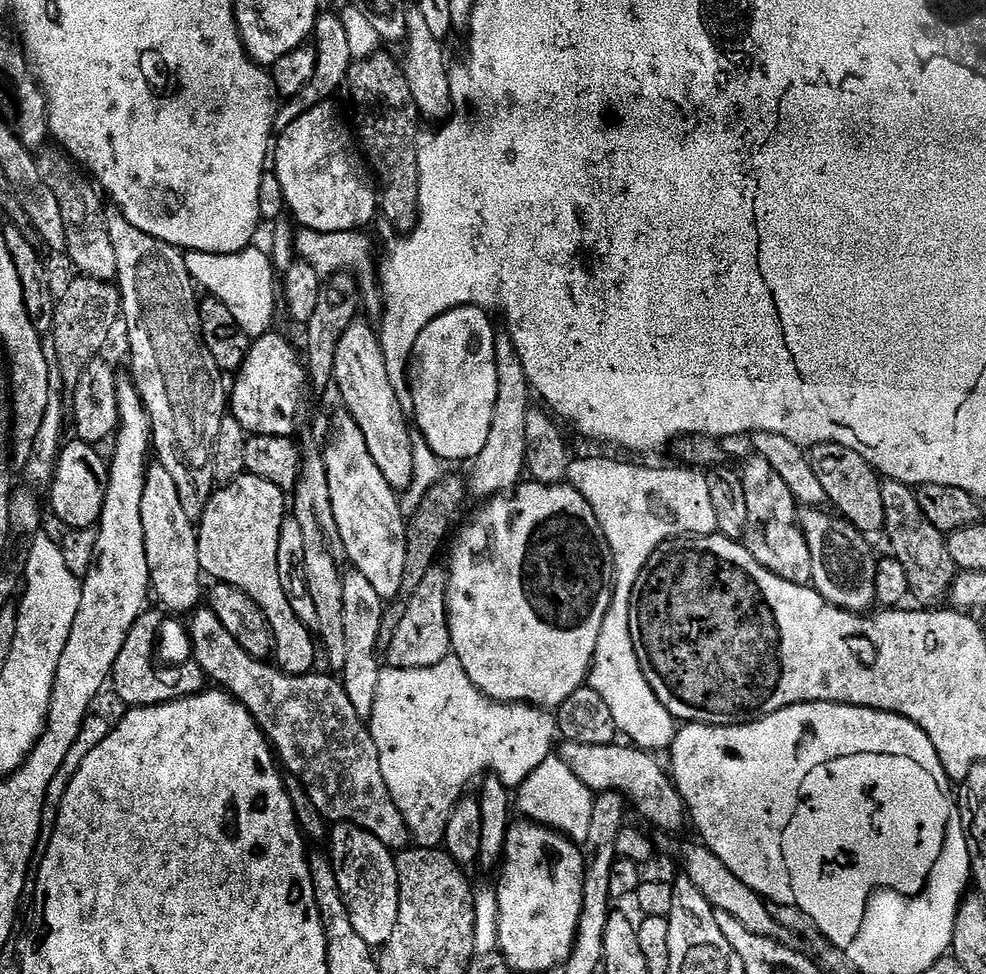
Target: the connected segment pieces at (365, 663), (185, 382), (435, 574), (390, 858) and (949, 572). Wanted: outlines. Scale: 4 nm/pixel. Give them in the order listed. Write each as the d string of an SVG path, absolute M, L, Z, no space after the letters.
M354 570L344 572L342 615L346 630L346 666L342 673L342 683L346 690L346 698L350 698L354 710L358 710L358 718L365 722L371 721L374 698L378 698L378 680L382 671L378 634L382 630L385 607L386 602L375 593L374 586L370 586L364 575Z
M119 210L105 211L104 217L110 230L110 242L114 242L114 254L116 255L116 275L118 277L118 287L122 301L122 316L126 321L128 319L128 348L132 351L132 373L131 379L134 381L137 390L140 392L142 402L148 411L148 417L152 423L152 446L155 459L166 468L178 488L178 495L182 500L184 513L189 520L198 522L210 502L216 484L216 475L214 474L214 442L218 439L218 426L222 426L222 418L226 415L226 409L230 404L230 392L224 388L225 373L221 372L218 362L210 358L210 350L206 350L206 342L202 338L202 326L200 325L200 300L197 285L194 283L192 275L186 270L184 261L184 252L176 248L173 244L162 242L150 234L135 228L128 219L126 219Z
M443 567L428 569L426 578L407 597L402 622L386 650L386 660L394 668L429 668L442 662L452 651L448 625L448 573Z
M337 823L330 832L332 852L330 859L334 866L334 874L338 878L338 890L342 890L342 902L346 902L346 914L350 914L350 922L354 931L362 937L373 950L384 947L390 934L394 930L394 922L398 918L398 902L400 901L400 887L398 886L398 870L396 869L396 856L393 849L387 848L374 834L356 824Z
M896 478L885 479L881 485L884 510L884 536L888 538L891 555L906 571L908 593L915 605L936 608L949 595L958 569L950 558L945 533L930 524L918 506L915 491Z

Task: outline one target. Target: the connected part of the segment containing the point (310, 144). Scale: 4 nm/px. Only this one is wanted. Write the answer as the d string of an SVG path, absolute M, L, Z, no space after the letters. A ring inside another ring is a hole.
M327 102L314 106L302 114L289 129L279 133L274 144L274 171L278 182L282 182L287 211L301 229L309 228L315 232L355 232L367 229L367 224L372 219L377 219L378 188L374 183L373 173L358 151L357 141L349 125L348 128L344 125L339 110L333 104Z

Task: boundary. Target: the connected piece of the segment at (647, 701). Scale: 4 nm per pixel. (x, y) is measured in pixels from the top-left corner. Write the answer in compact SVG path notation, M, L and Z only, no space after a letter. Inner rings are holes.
M600 456L573 459L568 465L567 483L576 488L586 502L590 502L604 531L614 565L612 601L606 618L602 618L598 646L594 646L592 670L586 684L606 702L617 733L641 751L671 749L678 721L666 706L662 706L658 694L654 694L650 682L646 682L642 674L642 666L634 650L634 638L630 638L630 598L648 559L657 548L677 538L710 536L716 532L707 475L687 466L675 467L639 468L636 464L603 460Z

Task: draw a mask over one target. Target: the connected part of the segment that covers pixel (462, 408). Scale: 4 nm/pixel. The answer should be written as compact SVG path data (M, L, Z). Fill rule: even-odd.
M478 307L452 308L446 313L442 313L440 317L434 318L424 330L418 335L417 341L414 343L412 357L409 358L408 364L408 386L412 392L414 400L414 428L419 435L430 446L430 450L434 450L434 454L439 456L441 461L448 460L465 460L471 462L476 459L478 454L482 454L482 450L486 446L486 438L490 438L490 422L494 418L494 402L498 398L498 366L496 365L496 337L497 329L492 329L493 318L485 309Z

